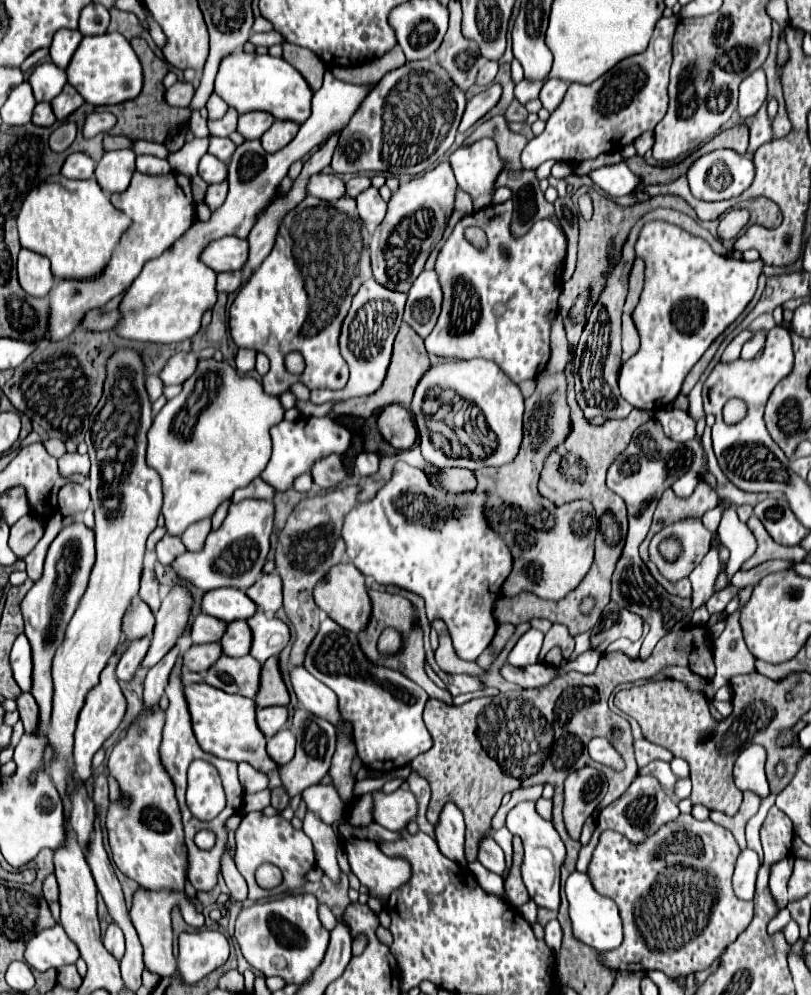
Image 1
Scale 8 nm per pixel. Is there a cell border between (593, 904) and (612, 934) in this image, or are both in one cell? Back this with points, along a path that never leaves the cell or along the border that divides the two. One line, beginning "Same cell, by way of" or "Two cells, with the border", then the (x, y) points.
Same cell, by way of (608, 919)

